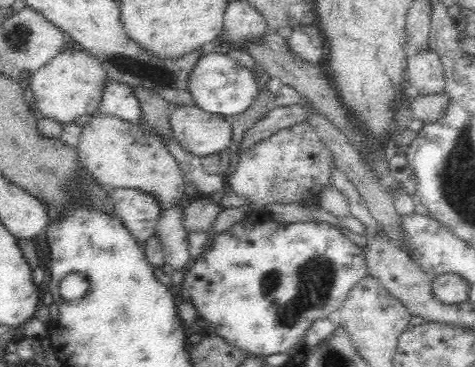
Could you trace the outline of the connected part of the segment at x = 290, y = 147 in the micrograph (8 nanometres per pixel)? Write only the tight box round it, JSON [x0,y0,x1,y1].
[228,122,337,211]

